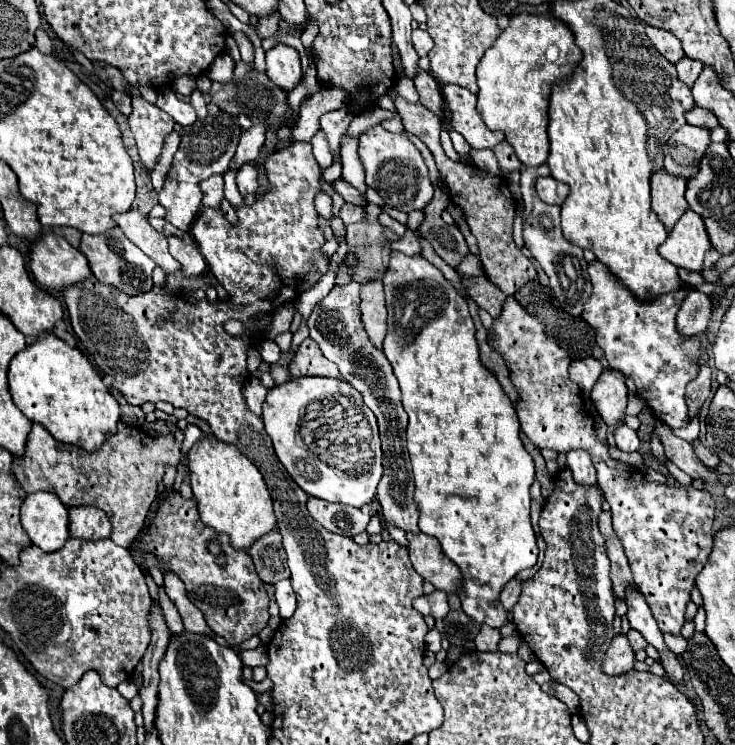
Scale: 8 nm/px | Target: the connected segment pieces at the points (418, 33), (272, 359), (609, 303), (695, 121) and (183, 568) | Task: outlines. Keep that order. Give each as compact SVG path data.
M413 29L413 47L419 53L419 57L425 57L433 49L433 39L423 29Z
M265 341L263 347L261 347L261 357L263 357L263 361L267 361L271 365L277 363L279 357L281 357L281 351L279 351L277 343L275 341Z
M589 263L589 279L593 283L593 295L583 307L583 319L595 329L597 345L603 349L611 367L619 369L621 373L629 375L637 385L637 395L653 409L655 417L667 423L669 427L687 427L689 425L689 407L685 403L685 387L699 375L699 357L701 357L701 339L697 335L689 337L679 333L675 317L683 303L683 299L693 291L691 287L683 285L679 291L671 291L665 295L655 297L653 301L641 301L629 291L603 263Z
M695 107L691 111L687 111L687 121L689 125L697 125L697 127L707 127L707 129L715 129L719 125L719 121L715 119L715 115L711 115L711 111Z
M167 493L141 537L141 551L155 551L161 571L171 569L185 583L189 599L201 609L211 631L237 647L257 635L269 619L269 597L247 551L233 549L229 537L201 523L195 499Z

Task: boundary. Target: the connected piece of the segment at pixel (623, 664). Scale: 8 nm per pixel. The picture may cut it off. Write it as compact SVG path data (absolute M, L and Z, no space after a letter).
M619 633L613 637L611 647L607 649L607 655L603 659L603 671L607 675L621 675L625 671L629 671L635 663L635 653L631 649L631 643L627 639L627 635Z

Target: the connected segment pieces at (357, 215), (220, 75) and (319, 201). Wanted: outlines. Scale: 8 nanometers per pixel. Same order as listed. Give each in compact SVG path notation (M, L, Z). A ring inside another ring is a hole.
M345 203L340 210L340 217L347 226L363 218L363 209L361 206Z
M229 53L225 55L219 55L217 61L209 67L209 77L211 81L219 81L219 83L231 83L231 77L233 77L233 69L235 69L235 63L231 59Z
M319 191L319 193L315 195L315 209L317 209L319 215L323 215L323 217L329 221L329 219L331 219L331 197L329 197L327 193Z

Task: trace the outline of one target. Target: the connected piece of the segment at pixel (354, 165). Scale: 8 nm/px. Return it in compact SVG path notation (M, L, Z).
M341 139L341 161L343 161L343 179L349 181L357 191L365 191L365 173L357 155L357 139Z

